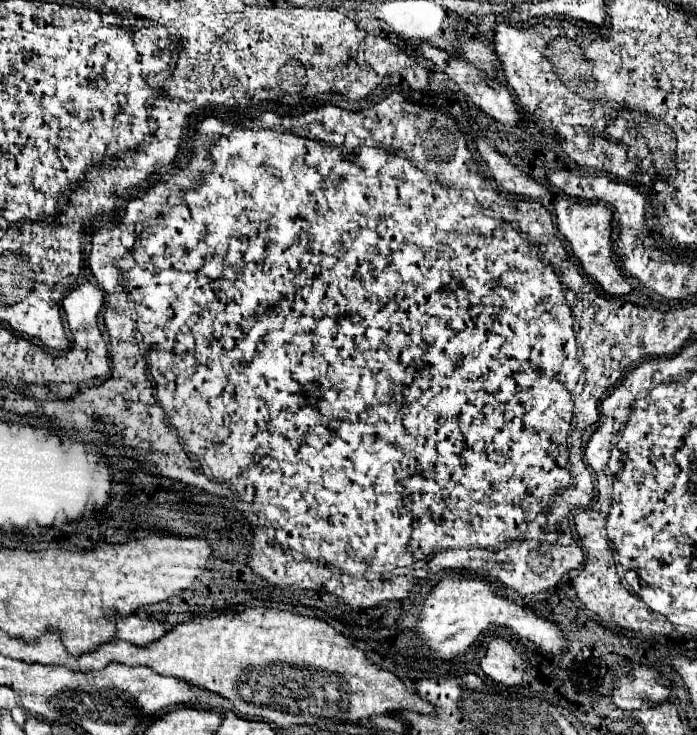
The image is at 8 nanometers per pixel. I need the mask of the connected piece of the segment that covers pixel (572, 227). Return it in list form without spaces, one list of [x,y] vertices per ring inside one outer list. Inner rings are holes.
[[[559,197],[555,201],[555,215],[557,215],[557,227],[563,233],[563,237],[571,243],[575,255],[583,265],[583,271],[591,275],[609,295],[629,293],[633,287],[615,265],[613,253],[611,253],[611,217],[613,217],[611,209],[607,205],[597,205],[597,203],[581,205],[569,197]]]

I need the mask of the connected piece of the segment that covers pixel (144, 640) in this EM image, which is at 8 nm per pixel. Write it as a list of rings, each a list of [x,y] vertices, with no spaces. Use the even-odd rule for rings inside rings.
[[[123,617],[117,619],[117,639],[129,641],[133,645],[149,645],[151,641],[159,641],[167,633],[165,625],[151,617]]]

